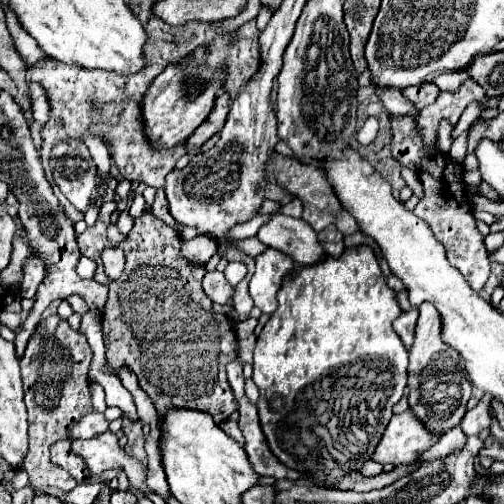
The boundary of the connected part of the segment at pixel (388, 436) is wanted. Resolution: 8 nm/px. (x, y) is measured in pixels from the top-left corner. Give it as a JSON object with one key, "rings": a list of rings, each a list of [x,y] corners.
{"rings":[[[406,410],[390,418],[378,448],[372,454],[372,460],[392,466],[412,464],[436,442],[438,438],[432,436],[410,410]]]}

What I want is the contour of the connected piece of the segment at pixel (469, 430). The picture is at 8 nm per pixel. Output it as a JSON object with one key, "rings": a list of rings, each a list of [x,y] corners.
{"rings":[[[484,394],[482,400],[478,402],[478,406],[472,408],[472,410],[468,410],[468,412],[464,414],[460,428],[462,428],[462,432],[464,432],[466,436],[478,434],[482,428],[490,426],[492,420],[490,420],[490,414],[488,414],[488,406],[490,406],[490,400],[492,399],[493,396],[491,394]]]}

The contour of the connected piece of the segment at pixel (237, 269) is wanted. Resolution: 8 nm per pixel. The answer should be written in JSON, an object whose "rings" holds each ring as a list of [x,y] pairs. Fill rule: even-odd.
{"rings":[[[228,262],[226,270],[224,270],[224,276],[232,286],[236,286],[246,276],[246,266],[242,262]]]}

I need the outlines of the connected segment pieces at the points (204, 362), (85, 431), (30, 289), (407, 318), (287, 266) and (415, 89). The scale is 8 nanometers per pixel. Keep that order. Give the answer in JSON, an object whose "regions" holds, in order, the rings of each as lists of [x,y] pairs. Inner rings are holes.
{"regions":[[[[146,204],[128,240],[118,244],[126,252],[126,268],[116,282],[106,278],[100,262],[100,252],[110,242],[90,236],[90,228],[76,240],[80,252],[96,262],[94,280],[110,288],[102,314],[108,364],[112,368],[132,368],[160,416],[174,406],[206,412],[216,424],[226,420],[236,410],[226,380],[226,364],[236,358],[236,336],[228,318],[212,310],[212,300],[202,290],[206,268],[194,268],[182,256],[180,234],[156,218]]],[[[90,412],[84,418],[80,418],[78,424],[74,424],[74,430],[70,430],[70,438],[76,440],[76,438],[92,438],[92,436],[98,436],[98,434],[102,434],[102,432],[108,430],[108,424],[110,422],[104,418],[104,414]]],[[[28,256],[28,262],[24,266],[24,280],[20,284],[22,298],[34,298],[38,284],[42,282],[44,276],[44,264],[38,256]]],[[[414,308],[414,310],[406,310],[406,312],[402,312],[402,314],[392,322],[396,334],[402,338],[402,342],[404,342],[406,348],[410,348],[412,342],[414,342],[416,320],[418,320],[418,310]]],[[[268,248],[254,260],[256,272],[250,280],[250,296],[262,312],[272,314],[276,310],[276,292],[282,286],[282,278],[296,270],[296,264],[292,262],[292,258],[274,248]]],[[[430,82],[430,84],[422,84],[422,86],[408,86],[406,90],[402,90],[402,94],[406,96],[406,100],[414,102],[414,106],[422,108],[428,106],[430,102],[434,102],[434,98],[438,96],[438,88]]]]}

